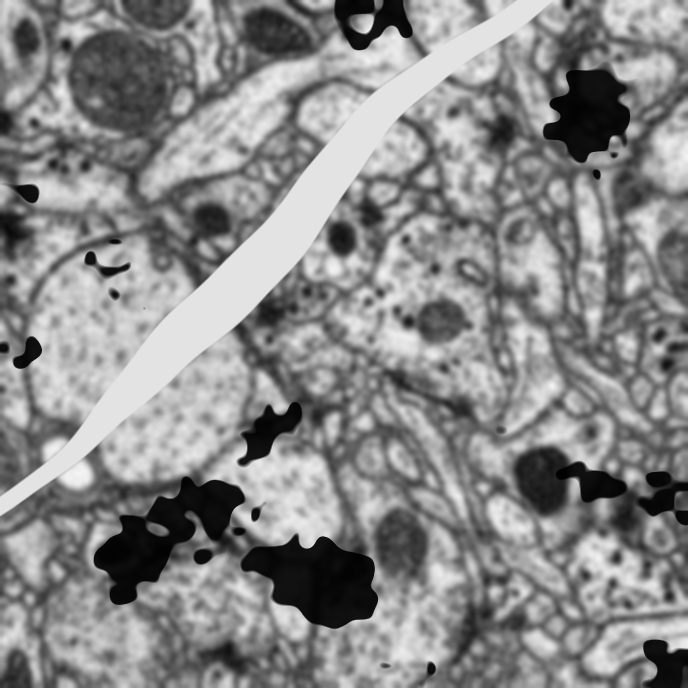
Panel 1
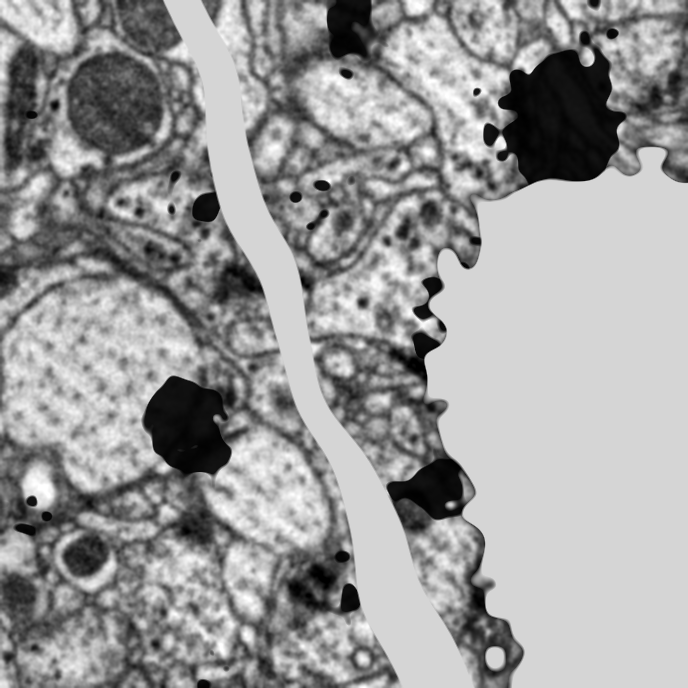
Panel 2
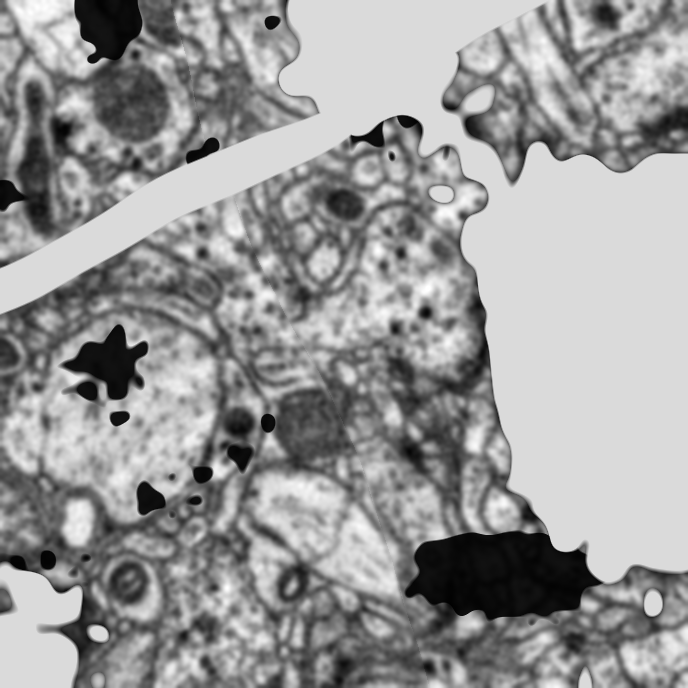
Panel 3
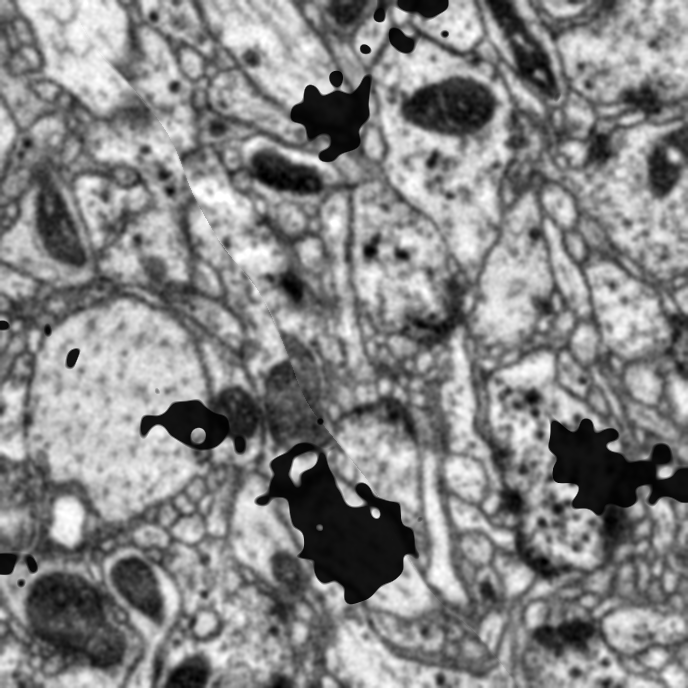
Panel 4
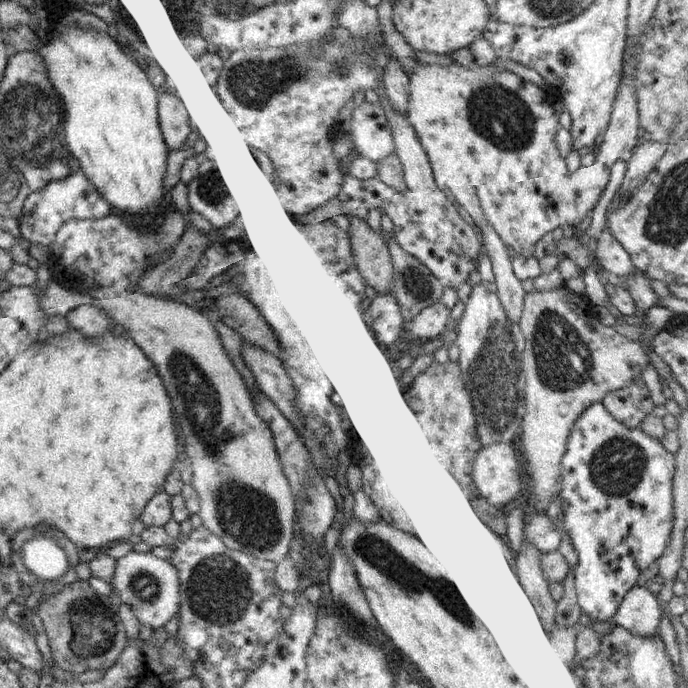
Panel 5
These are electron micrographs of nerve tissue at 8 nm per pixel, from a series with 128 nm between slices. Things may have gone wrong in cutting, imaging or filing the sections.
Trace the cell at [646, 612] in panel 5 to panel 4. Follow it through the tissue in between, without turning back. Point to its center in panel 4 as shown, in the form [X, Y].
[631, 630]

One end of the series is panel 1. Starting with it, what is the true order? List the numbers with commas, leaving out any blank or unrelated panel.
1, 2, 3, 4, 5

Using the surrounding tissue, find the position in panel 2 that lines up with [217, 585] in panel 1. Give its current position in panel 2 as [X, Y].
[180, 577]

